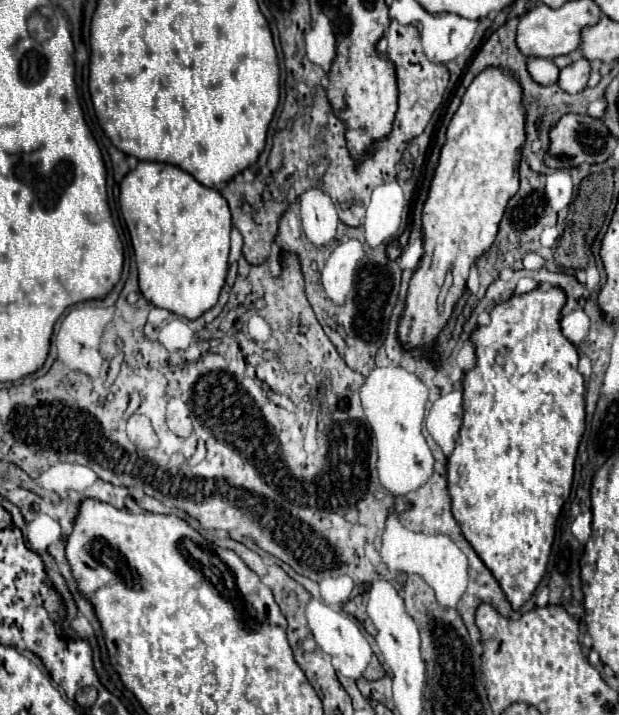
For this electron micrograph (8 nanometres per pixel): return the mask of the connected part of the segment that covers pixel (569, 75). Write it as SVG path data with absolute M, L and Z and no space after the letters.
M576 58L570 66L560 70L558 84L568 94L578 94L578 92L582 92L586 88L588 76L590 76L590 62L582 60L582 58Z

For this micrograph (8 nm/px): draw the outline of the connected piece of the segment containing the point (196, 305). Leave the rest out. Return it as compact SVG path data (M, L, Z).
M138 162L120 184L120 210L130 233L144 298L188 320L210 310L218 302L228 272L232 218L224 196L202 186L178 166Z

